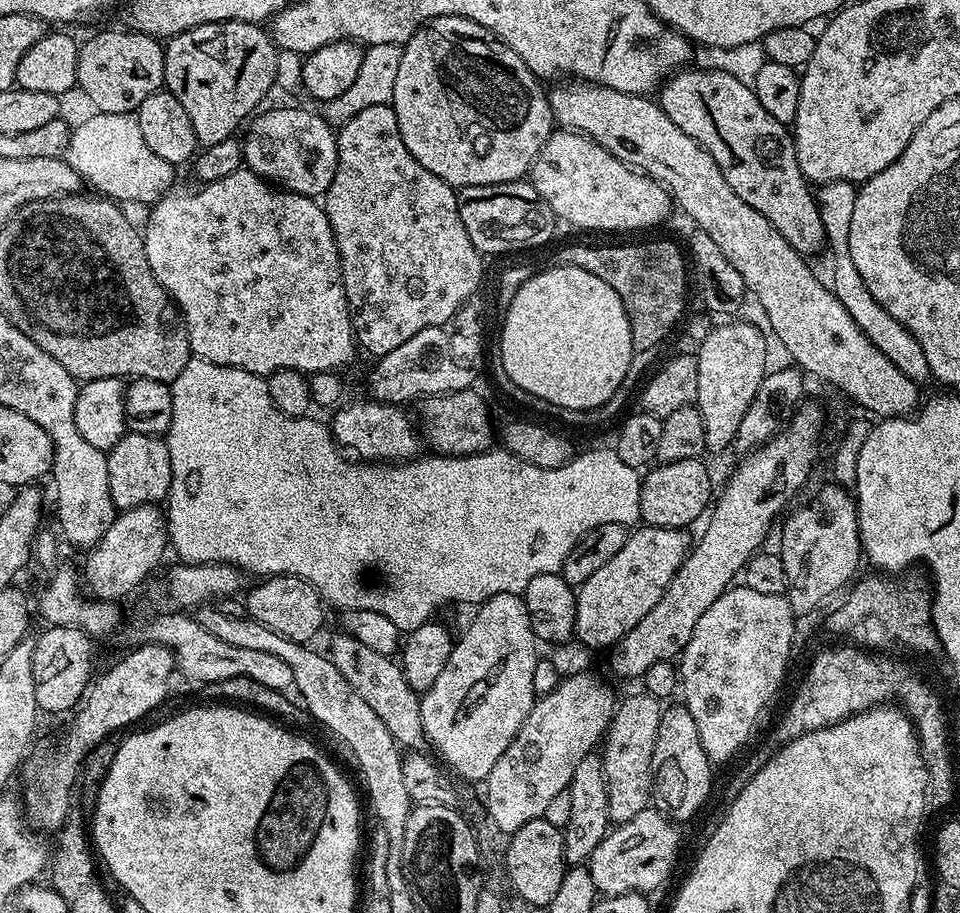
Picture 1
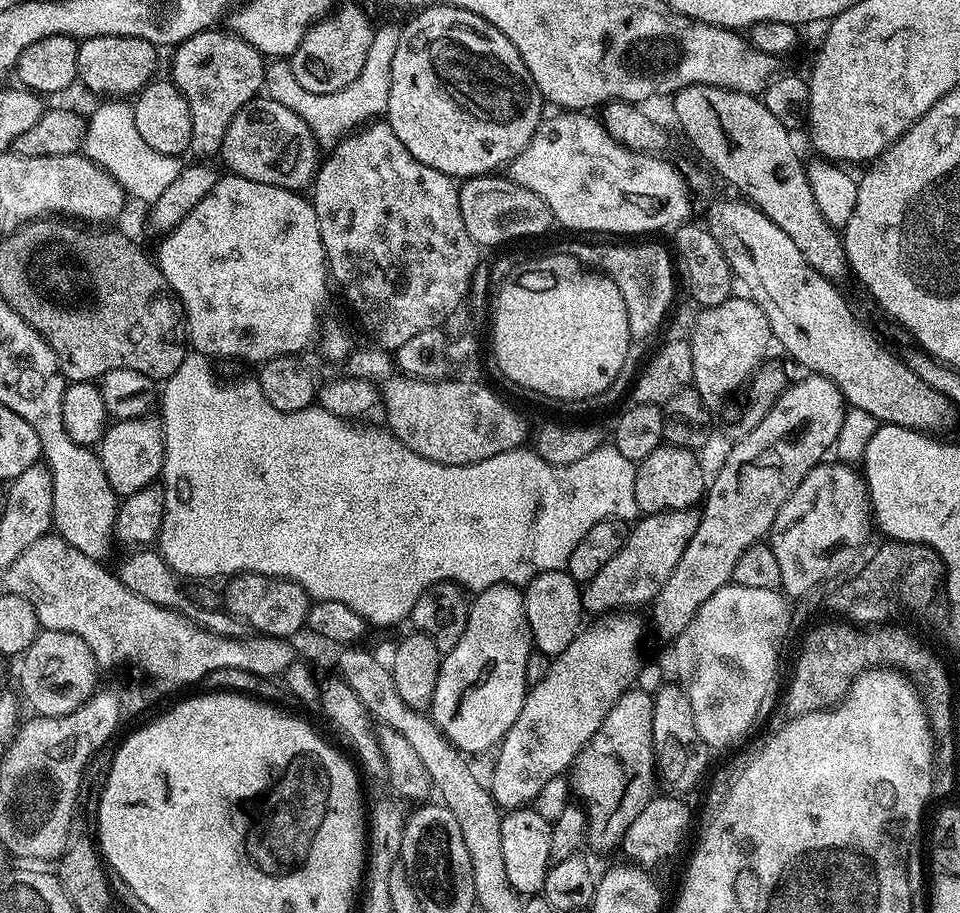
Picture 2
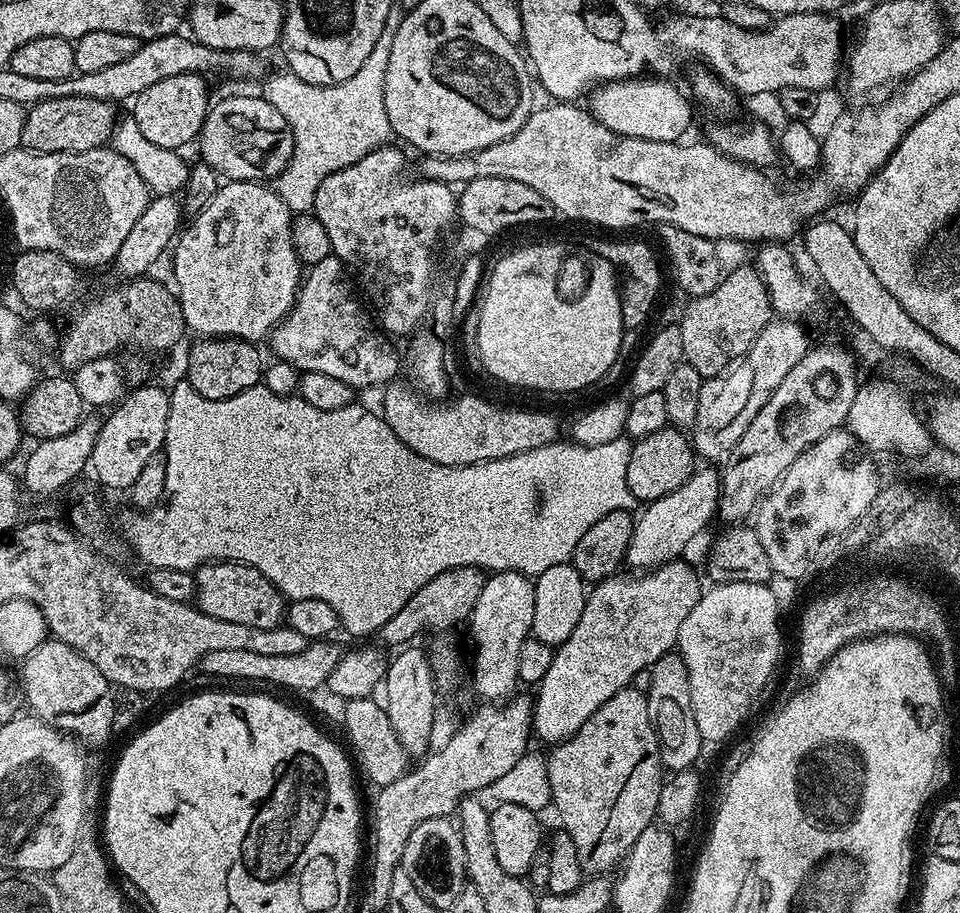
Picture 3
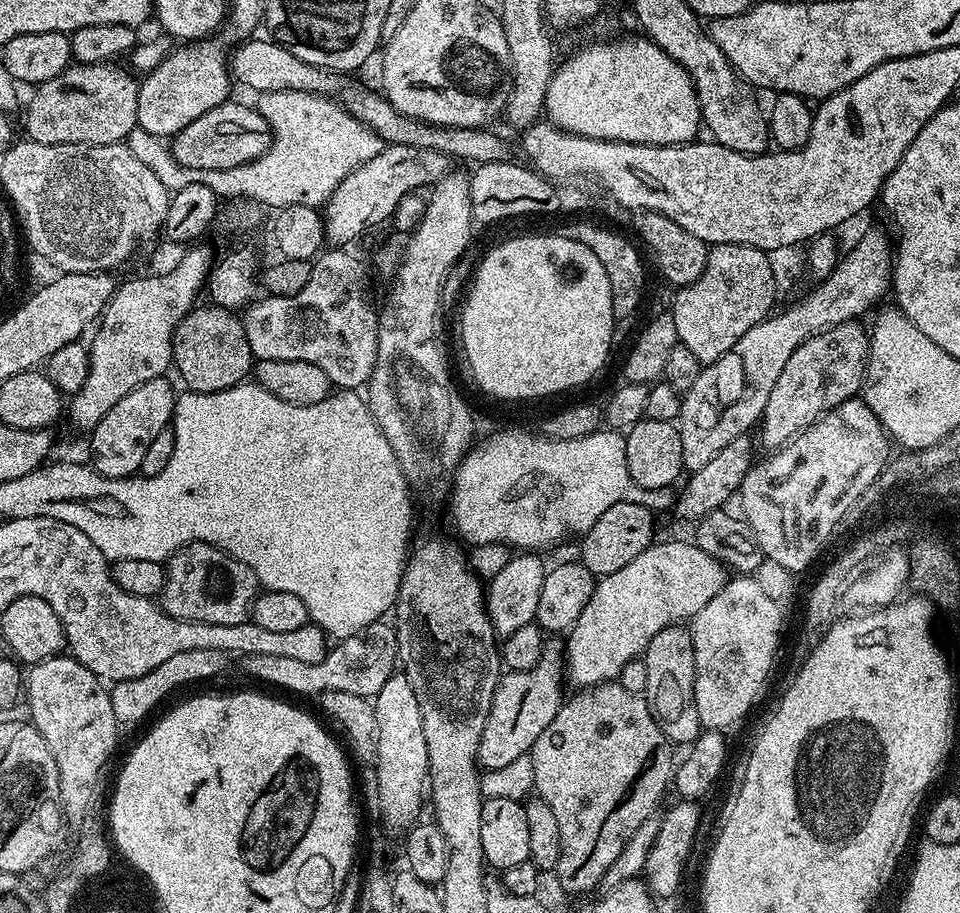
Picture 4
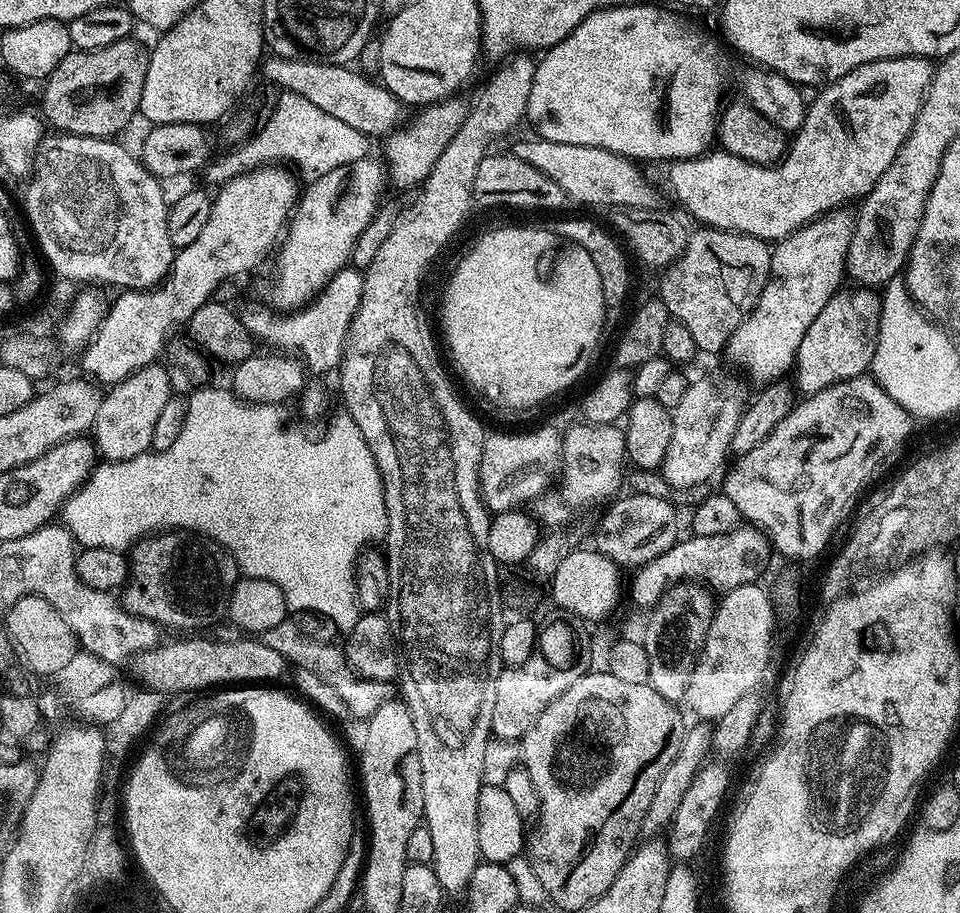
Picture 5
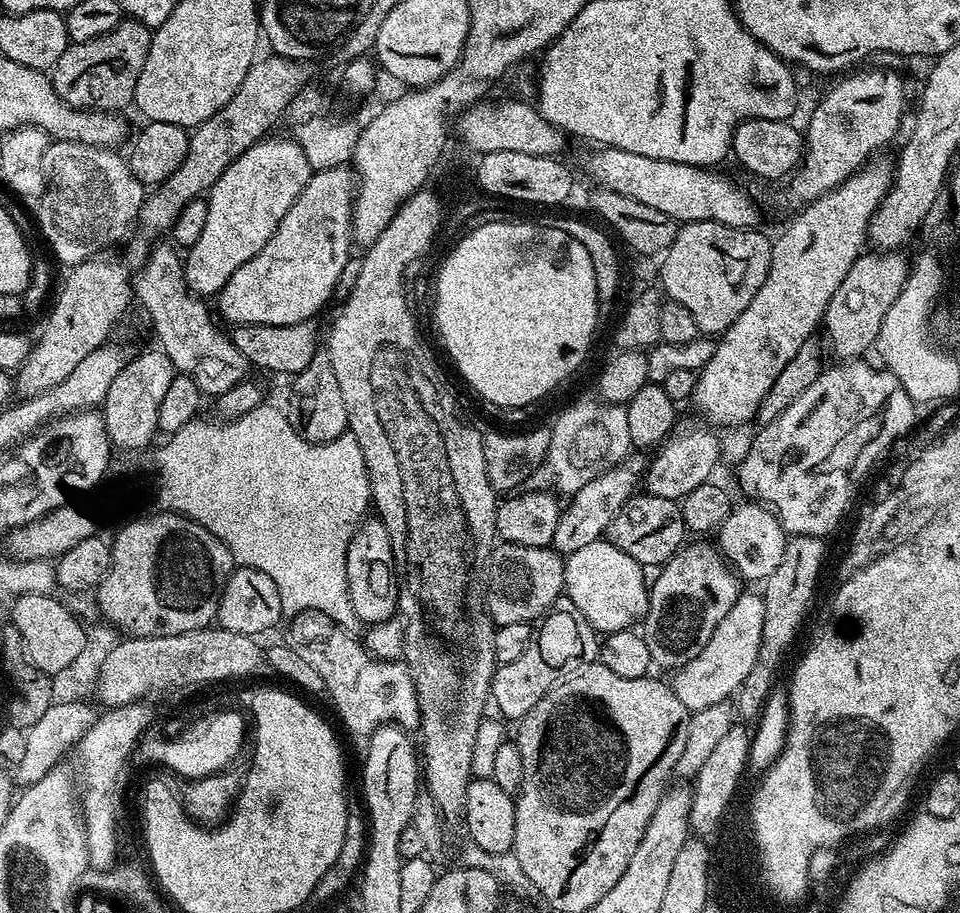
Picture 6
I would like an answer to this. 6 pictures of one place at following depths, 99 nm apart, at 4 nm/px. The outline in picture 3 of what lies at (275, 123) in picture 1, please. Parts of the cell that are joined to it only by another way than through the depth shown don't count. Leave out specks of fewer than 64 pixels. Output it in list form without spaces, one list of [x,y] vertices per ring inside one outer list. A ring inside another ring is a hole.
[[[263,95],[256,96],[228,96],[225,100],[220,100],[211,105],[208,109],[208,116],[204,119],[204,125],[198,137],[200,144],[199,159],[210,165],[214,171],[225,181],[229,180],[255,180],[257,182],[272,182],[277,176],[284,173],[284,167],[290,162],[292,157],[292,137],[287,131],[279,132],[272,128],[278,124],[276,108],[270,106],[270,102],[264,100]]]

